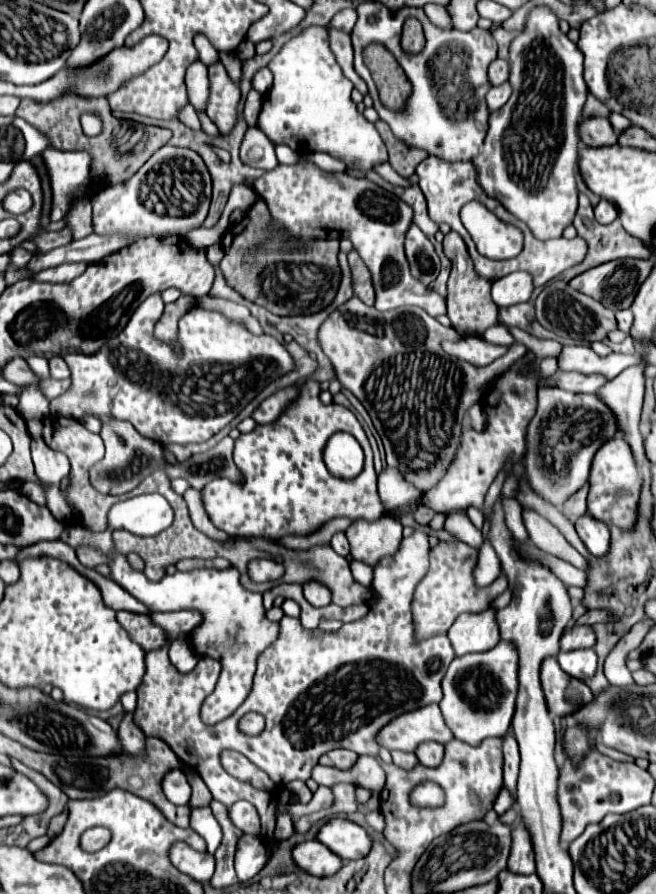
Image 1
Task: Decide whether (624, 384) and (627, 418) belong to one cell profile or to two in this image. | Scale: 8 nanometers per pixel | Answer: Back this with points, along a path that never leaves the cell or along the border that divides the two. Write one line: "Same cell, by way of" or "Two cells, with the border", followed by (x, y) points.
Same cell, by way of (618, 402)

